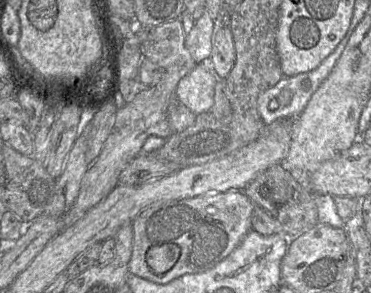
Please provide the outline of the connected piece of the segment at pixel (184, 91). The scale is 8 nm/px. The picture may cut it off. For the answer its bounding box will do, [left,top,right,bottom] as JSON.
[175,65,218,115]

